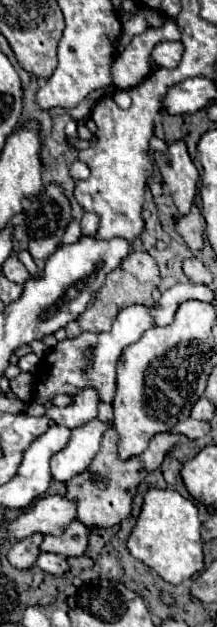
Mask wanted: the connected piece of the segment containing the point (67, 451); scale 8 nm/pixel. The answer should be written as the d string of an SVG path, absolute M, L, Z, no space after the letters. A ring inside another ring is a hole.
M95 418L79 428L73 428L69 444L61 452L53 454L51 458L53 478L67 482L73 476L81 474L83 470L87 470L87 466L99 452L99 444L107 426L109 426L107 422L101 422L99 418Z

